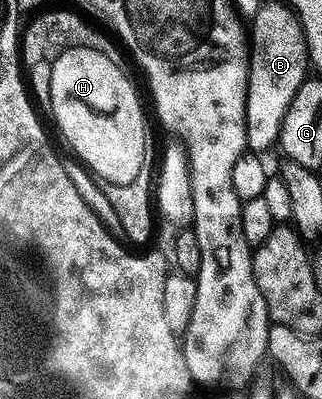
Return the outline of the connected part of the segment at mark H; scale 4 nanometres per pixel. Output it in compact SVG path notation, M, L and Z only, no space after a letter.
M67 49L51 64L48 110L53 113L53 119L57 122L62 137L69 142L70 149L75 153L73 155L79 157L80 162L98 180L115 185L127 185L135 181L135 177L139 177L139 169L147 166L144 155L145 111L141 108L141 99L137 96L132 81L125 76L125 71L119 64L117 59L107 57L95 49Z

